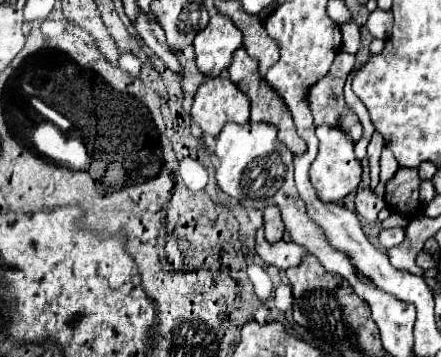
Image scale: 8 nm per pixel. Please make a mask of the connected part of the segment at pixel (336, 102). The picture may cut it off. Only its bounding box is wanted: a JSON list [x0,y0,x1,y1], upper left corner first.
[307,52,363,142]

